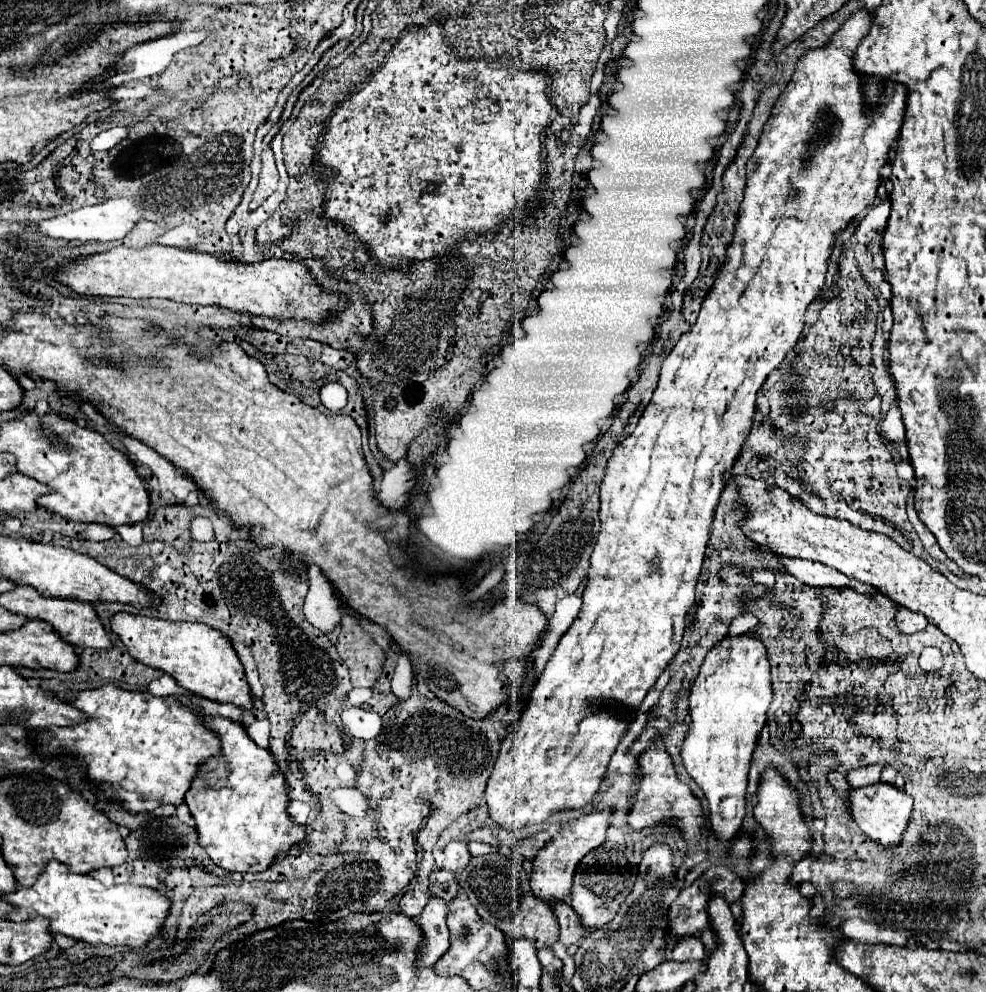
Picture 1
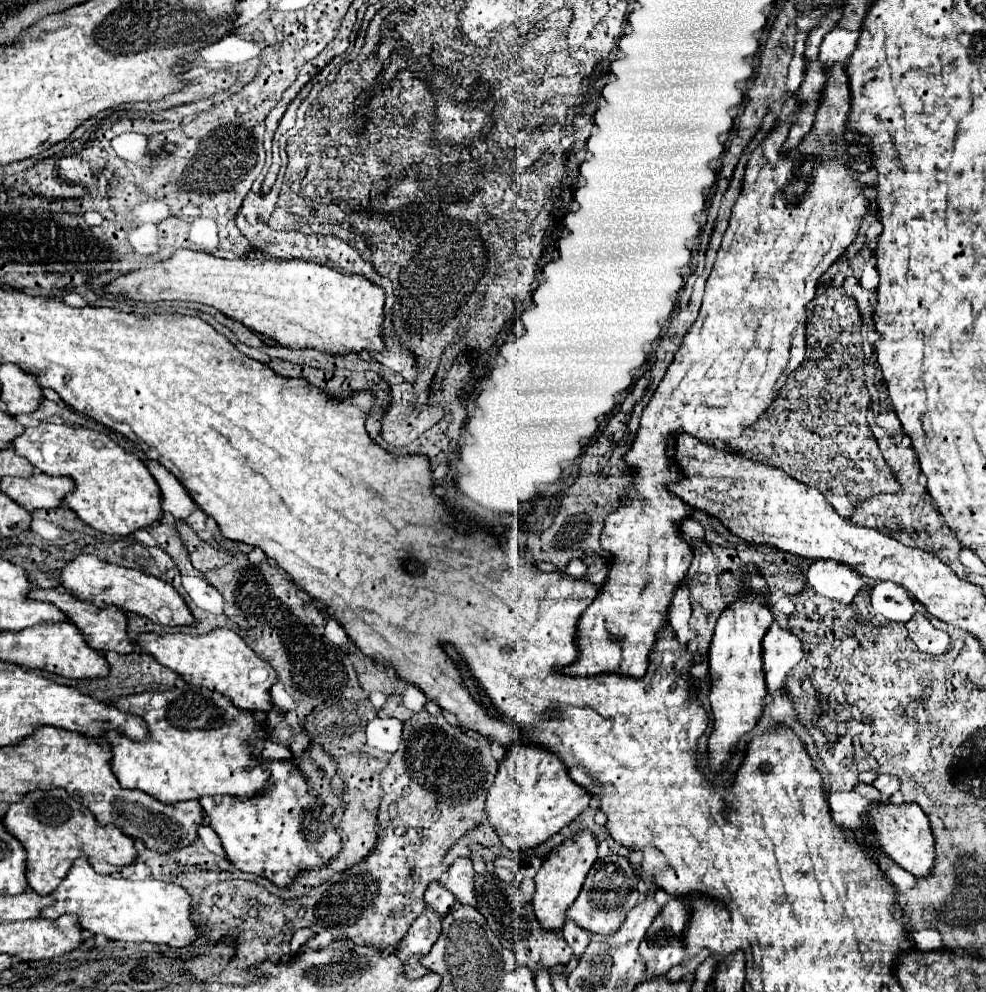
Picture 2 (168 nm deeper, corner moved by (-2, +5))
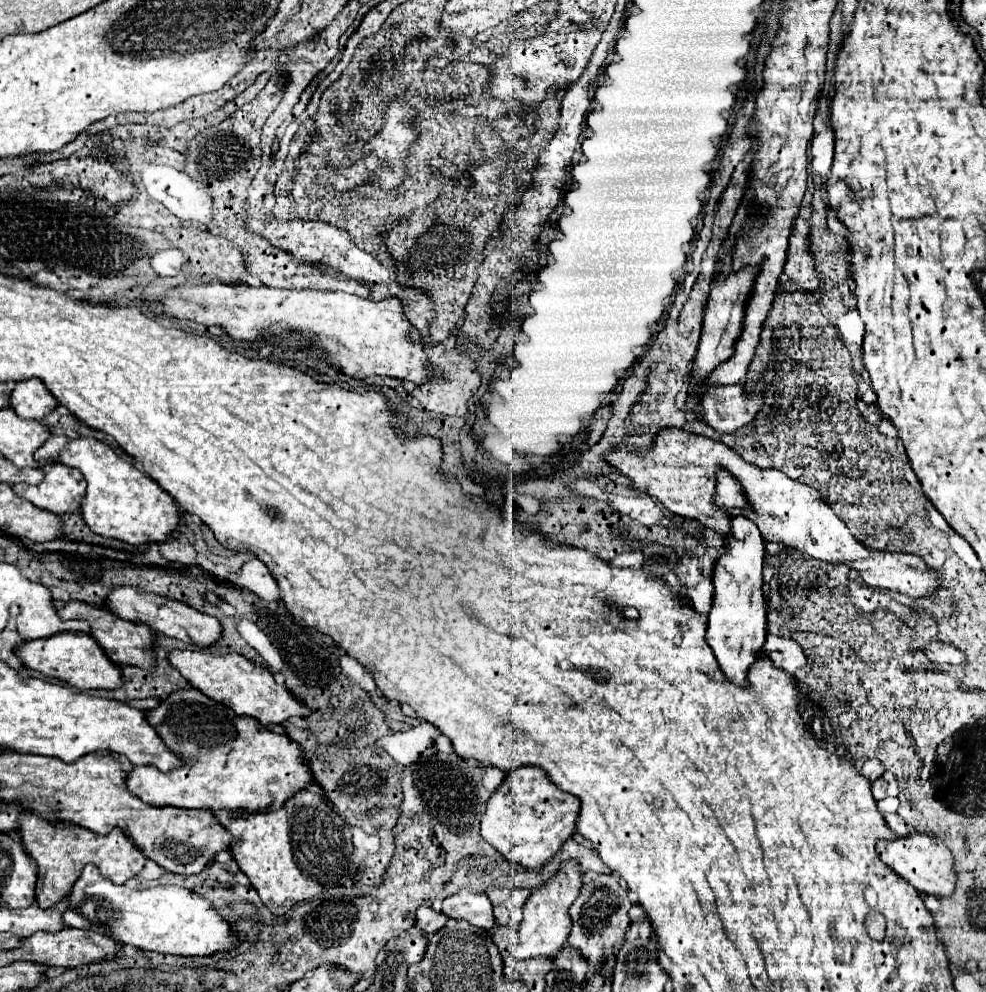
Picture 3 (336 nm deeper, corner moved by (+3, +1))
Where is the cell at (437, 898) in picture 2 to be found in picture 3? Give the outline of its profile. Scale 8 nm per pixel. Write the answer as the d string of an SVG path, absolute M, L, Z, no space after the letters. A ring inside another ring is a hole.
M423 905L417 909L417 917L415 917L419 929L425 933L425 935L431 935L431 933L437 933L445 923L445 915L443 913L437 913L433 911L429 905Z

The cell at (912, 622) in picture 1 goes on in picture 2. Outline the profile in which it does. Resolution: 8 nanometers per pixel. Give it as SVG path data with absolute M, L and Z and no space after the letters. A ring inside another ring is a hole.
M916 613L906 623L906 629L908 629L910 639L918 645L918 649L924 653L930 653L930 655L944 653L950 643L950 637L944 631L936 629L922 613Z

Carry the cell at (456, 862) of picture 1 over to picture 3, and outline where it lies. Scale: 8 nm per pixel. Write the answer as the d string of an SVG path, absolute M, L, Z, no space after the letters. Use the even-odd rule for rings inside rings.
M461 889L457 895L451 895L443 901L443 913L451 919L463 919L489 931L495 925L491 901L487 895L471 893L469 889Z

